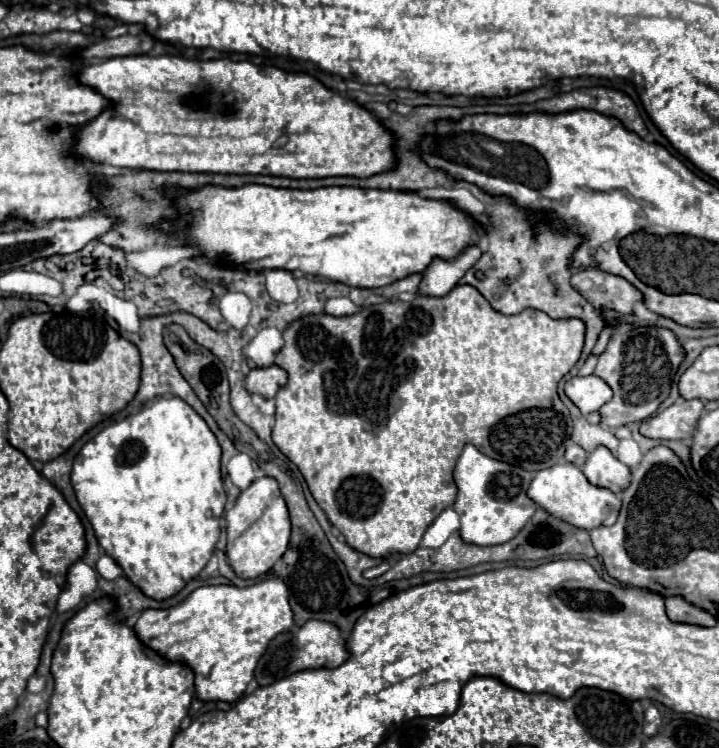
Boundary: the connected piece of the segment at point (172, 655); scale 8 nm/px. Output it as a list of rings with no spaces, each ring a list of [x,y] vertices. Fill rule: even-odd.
[[[271,576],[267,580],[261,580],[245,588],[237,588],[231,584],[201,586],[201,588],[195,588],[177,606],[171,606],[165,610],[143,610],[141,618],[135,624],[135,634],[145,646],[159,652],[161,656],[169,660],[187,662],[197,676],[195,690],[201,700],[237,702],[243,696],[247,684],[251,682],[255,674],[255,666],[263,656],[263,652],[267,650],[269,642],[281,632],[291,630],[293,624],[295,622],[293,622],[293,610],[289,604],[289,588],[283,578]]]

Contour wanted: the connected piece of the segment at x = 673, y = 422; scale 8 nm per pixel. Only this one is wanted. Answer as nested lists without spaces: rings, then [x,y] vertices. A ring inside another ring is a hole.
[[[679,400],[641,422],[641,434],[661,440],[685,440],[695,434],[697,420],[703,414],[701,400]]]

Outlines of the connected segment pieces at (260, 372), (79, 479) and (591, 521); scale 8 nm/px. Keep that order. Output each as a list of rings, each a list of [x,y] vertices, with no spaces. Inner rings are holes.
[[[275,364],[267,368],[251,368],[245,376],[245,388],[251,394],[261,394],[265,398],[275,398],[283,384],[287,384],[287,372]]]
[[[161,396],[141,412],[105,426],[77,454],[71,484],[103,550],[147,596],[165,600],[177,594],[209,562],[219,540],[219,518],[225,506],[221,446],[207,422],[185,400]]]
[[[561,462],[561,464],[553,464],[549,468],[539,470],[527,494],[531,496],[531,500],[543,506],[549,514],[559,516],[561,520],[567,520],[569,524],[575,524],[577,528],[585,528],[585,530],[615,524],[621,510],[621,498],[609,488],[599,488],[591,484],[587,476],[583,474],[583,470],[575,466],[573,462]]]

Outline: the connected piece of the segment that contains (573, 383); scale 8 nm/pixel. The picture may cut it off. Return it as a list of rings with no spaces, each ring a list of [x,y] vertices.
[[[573,376],[565,382],[565,394],[571,402],[587,416],[589,412],[599,410],[605,402],[611,400],[613,392],[605,380],[599,376]]]

